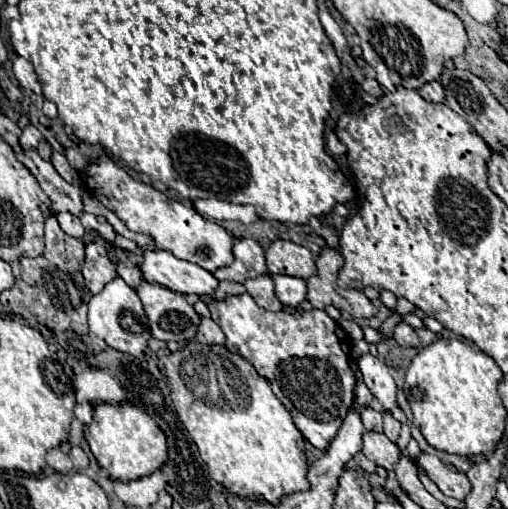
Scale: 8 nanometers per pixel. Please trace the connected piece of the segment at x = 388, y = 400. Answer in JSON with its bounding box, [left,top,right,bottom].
[357,353,407,424]

